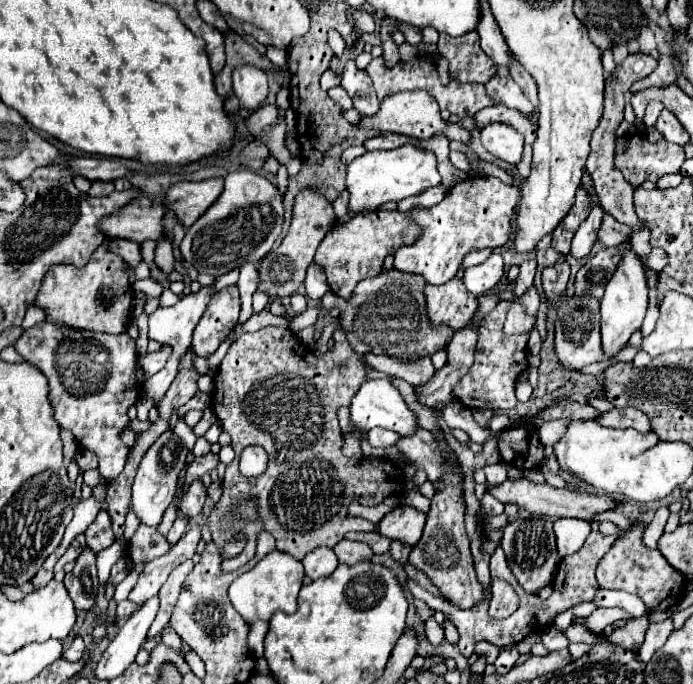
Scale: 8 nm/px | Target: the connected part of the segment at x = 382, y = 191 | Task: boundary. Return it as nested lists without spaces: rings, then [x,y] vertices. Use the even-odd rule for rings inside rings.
[[[404,144],[394,150],[366,152],[346,166],[346,188],[350,192],[350,212],[376,210],[384,202],[398,202],[422,194],[424,190],[440,184],[440,174],[436,168],[436,156],[430,150],[418,148],[414,144]]]

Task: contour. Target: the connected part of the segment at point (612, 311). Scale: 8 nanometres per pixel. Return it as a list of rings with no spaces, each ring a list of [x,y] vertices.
[[[624,240],[620,246],[622,260],[612,276],[612,280],[606,284],[606,292],[602,296],[602,346],[606,354],[618,354],[630,340],[630,336],[640,328],[646,308],[648,308],[648,286],[644,276],[644,266],[640,256],[634,252],[630,240]]]

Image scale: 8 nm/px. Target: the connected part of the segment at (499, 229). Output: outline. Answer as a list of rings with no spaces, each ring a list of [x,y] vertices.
[[[480,174],[458,182],[446,192],[444,200],[432,208],[412,208],[410,218],[420,226],[420,238],[408,246],[400,246],[394,266],[404,272],[416,272],[430,284],[448,282],[460,268],[462,258],[472,248],[498,248],[510,238],[514,208],[522,196],[522,188],[504,184],[496,176]]]

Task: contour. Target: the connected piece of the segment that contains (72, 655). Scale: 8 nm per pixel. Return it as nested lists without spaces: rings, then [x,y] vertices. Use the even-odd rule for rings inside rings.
[[[76,636],[74,640],[72,640],[72,644],[70,644],[70,648],[62,654],[62,658],[68,658],[68,660],[78,660],[80,656],[82,656],[82,652],[84,652],[84,640],[80,638],[80,636]]]

